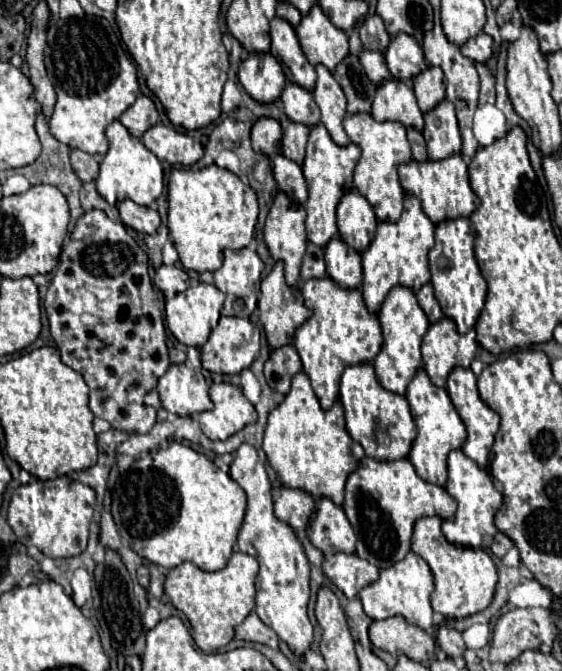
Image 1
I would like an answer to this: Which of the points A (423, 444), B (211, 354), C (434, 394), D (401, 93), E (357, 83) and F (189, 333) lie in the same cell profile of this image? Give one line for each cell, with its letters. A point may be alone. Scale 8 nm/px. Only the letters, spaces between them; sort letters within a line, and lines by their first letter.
A C
B
D
E
F

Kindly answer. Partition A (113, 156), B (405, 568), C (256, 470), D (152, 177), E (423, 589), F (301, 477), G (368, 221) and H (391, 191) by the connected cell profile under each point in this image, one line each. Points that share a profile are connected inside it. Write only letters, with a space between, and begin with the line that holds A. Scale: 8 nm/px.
A D
B E
C
F
G
H

